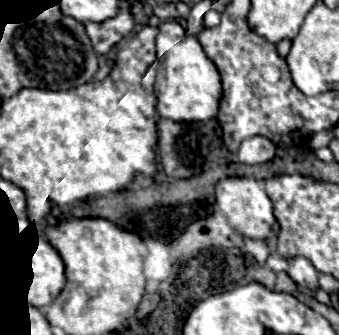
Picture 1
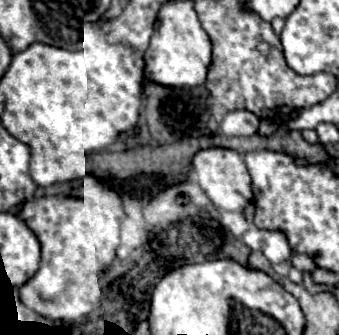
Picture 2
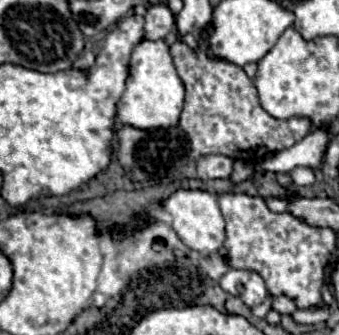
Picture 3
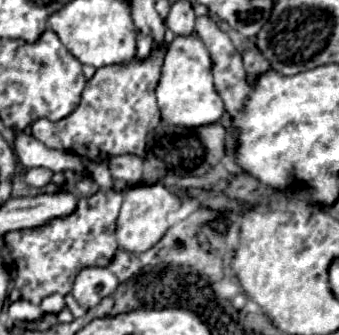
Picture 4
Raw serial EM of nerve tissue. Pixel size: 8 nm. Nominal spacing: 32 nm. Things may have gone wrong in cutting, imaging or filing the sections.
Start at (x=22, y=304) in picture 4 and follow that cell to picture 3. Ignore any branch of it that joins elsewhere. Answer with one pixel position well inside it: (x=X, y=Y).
(x=313, y=315)

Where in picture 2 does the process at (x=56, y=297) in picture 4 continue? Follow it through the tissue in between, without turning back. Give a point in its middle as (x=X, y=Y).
(x=303, y=263)

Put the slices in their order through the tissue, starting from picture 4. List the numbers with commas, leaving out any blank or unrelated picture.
4, 3, 2, 1

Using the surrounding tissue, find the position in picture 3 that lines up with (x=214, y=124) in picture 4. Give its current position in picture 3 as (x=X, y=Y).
(x=124, y=124)

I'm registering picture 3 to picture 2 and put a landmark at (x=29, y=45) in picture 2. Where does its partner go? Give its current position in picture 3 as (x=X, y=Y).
(x=1, y=66)

